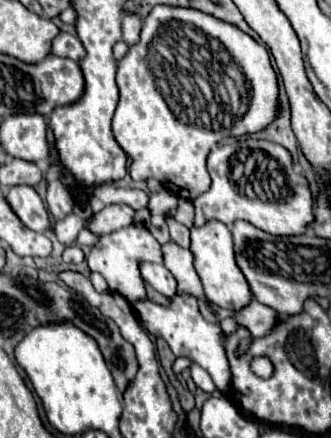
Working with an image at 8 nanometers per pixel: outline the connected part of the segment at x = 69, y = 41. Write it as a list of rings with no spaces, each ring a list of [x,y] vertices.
[[[59,33],[57,39],[53,41],[51,53],[57,57],[67,57],[73,61],[81,61],[81,55],[85,55],[85,47],[81,47],[81,41],[75,35],[69,33]]]

